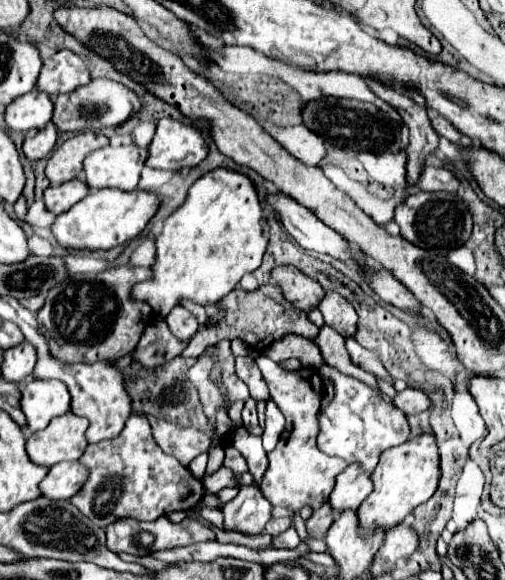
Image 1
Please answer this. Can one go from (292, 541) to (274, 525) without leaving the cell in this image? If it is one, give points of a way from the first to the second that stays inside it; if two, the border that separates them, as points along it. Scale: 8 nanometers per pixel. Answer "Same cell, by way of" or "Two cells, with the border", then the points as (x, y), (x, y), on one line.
Two cells, with the border (273, 537), (278, 537), (279, 535), (282, 535), (286, 530), (288, 530), (288, 528), (290, 528), (291, 524)

